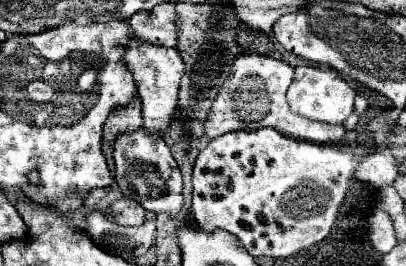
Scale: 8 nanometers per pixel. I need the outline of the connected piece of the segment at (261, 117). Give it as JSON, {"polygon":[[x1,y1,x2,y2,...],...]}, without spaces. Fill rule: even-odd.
{"polygon":[[245,54,233,62,233,72,229,76,231,84,223,84,217,100,213,102,211,114,205,122,205,134,213,140,233,130,259,130,259,128,275,128,277,132,307,140,315,144,335,144,345,136,343,126,333,126,317,120,303,118,291,112,287,104,287,88,293,80,293,68,285,60,277,60,261,54]]}

